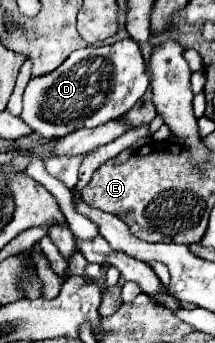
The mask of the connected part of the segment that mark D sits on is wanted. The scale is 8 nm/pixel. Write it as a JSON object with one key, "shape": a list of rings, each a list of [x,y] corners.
{"shape":[[[123,39],[113,45],[85,47],[73,51],[55,71],[31,77],[23,95],[21,119],[41,137],[65,137],[81,127],[97,127],[109,119],[123,117],[147,91],[145,61],[139,43]]]}

